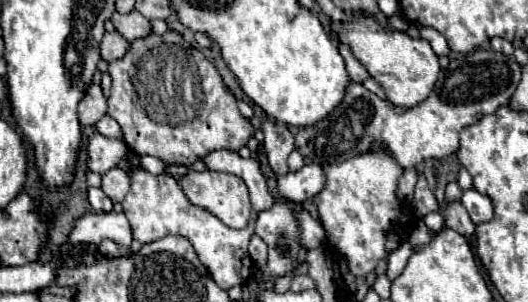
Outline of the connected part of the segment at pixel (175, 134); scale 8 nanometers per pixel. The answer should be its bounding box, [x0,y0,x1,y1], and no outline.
[108,31,254,167]

